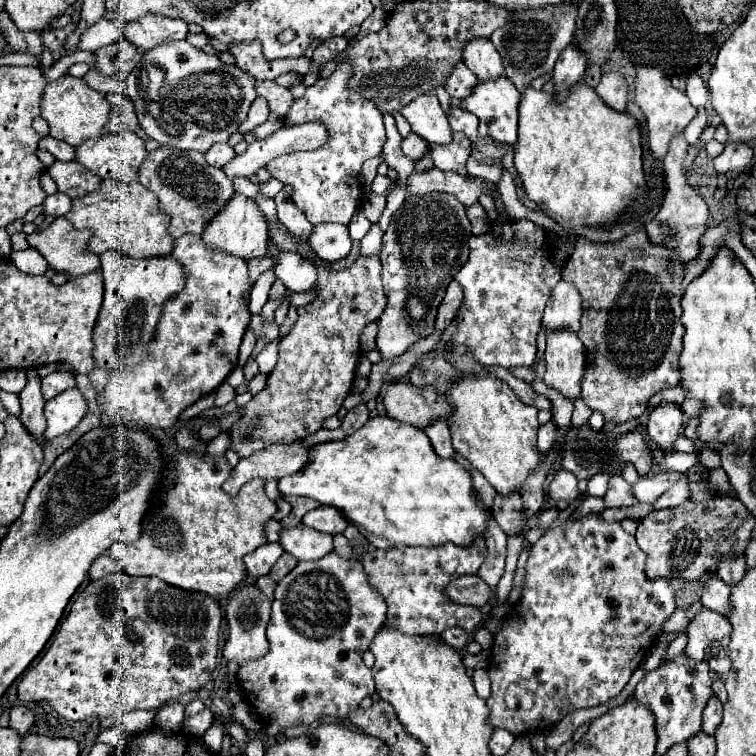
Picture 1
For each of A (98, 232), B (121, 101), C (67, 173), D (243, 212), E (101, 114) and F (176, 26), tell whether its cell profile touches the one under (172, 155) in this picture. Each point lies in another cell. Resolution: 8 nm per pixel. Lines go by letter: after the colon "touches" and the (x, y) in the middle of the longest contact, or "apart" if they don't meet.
A: touches (158, 206)
B: apart
C: apart
D: touches (217, 213)
E: apart
F: apart

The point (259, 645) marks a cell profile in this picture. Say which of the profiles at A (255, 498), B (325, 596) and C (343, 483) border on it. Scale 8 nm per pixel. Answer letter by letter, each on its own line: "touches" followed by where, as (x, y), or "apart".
A: touches (236, 589)
B: touches (266, 636)
C: apart

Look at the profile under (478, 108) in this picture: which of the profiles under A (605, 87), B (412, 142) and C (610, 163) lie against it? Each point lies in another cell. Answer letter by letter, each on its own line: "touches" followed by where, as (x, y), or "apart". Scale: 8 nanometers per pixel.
A: apart
B: apart
C: touches (518, 118)

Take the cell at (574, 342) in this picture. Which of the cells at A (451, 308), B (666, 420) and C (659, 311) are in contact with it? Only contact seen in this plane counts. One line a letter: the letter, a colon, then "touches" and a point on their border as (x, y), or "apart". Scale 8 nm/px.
A: apart
B: apart
C: touches (585, 361)

